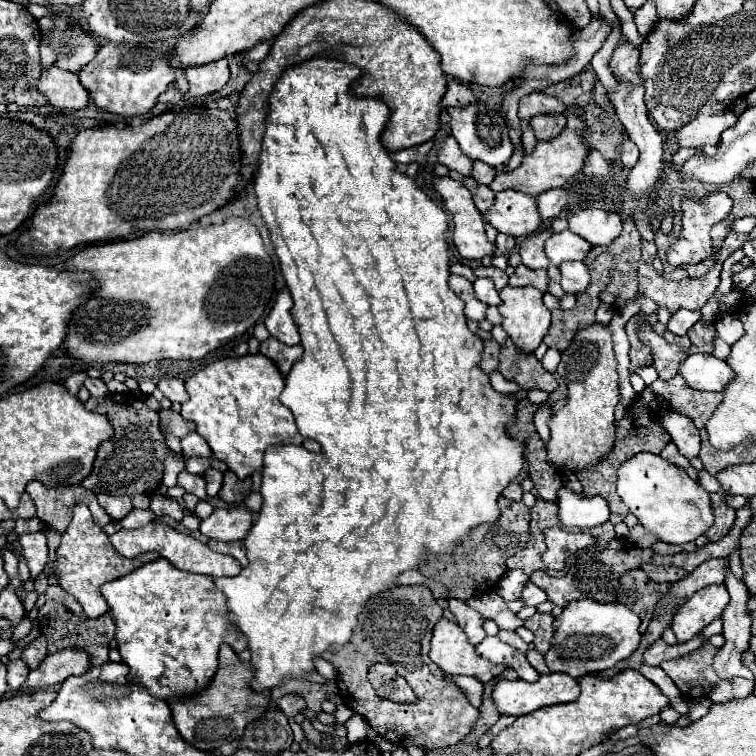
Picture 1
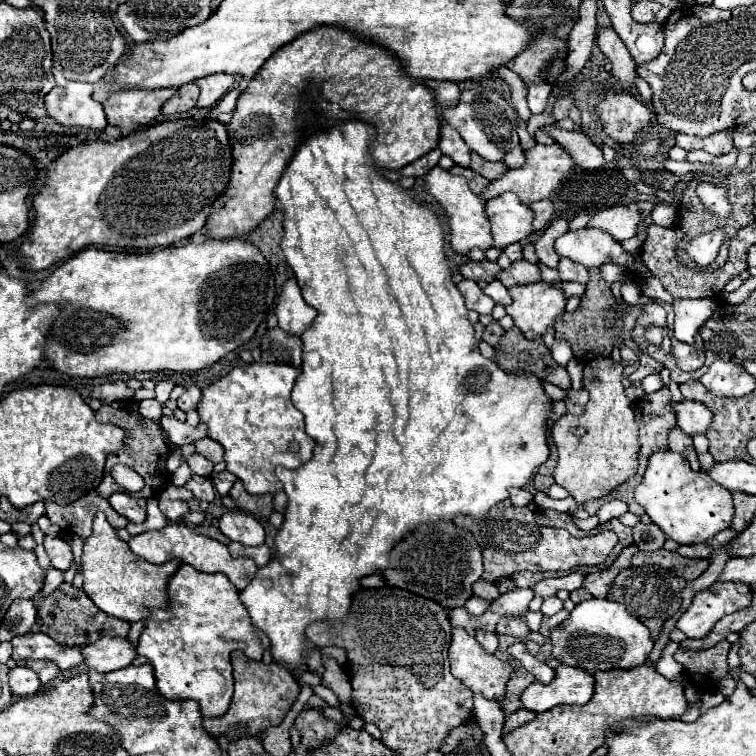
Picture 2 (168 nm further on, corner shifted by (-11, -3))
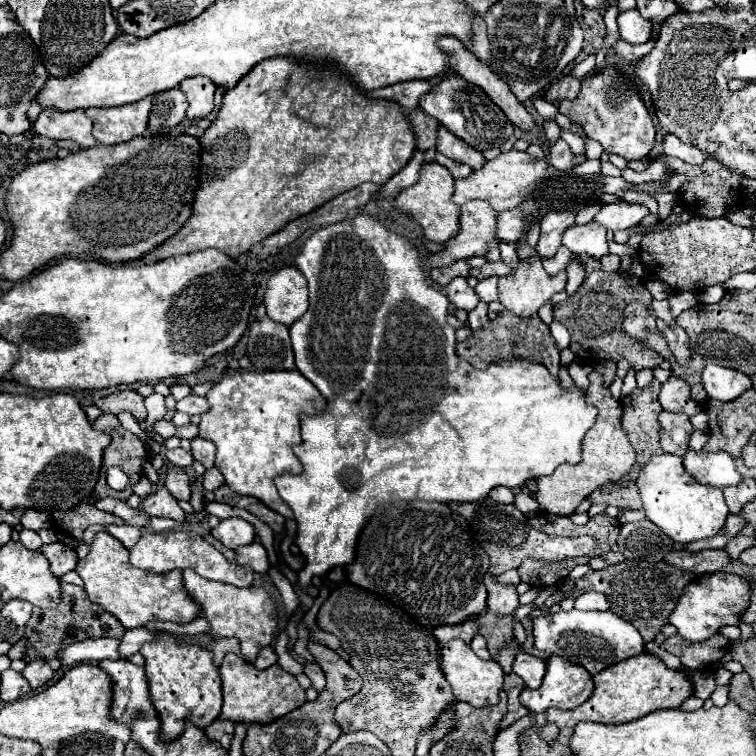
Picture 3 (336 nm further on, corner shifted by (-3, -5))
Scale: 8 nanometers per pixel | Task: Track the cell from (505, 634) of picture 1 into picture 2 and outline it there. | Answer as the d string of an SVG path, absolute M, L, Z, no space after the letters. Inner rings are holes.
M500 619L496 627L496 635L512 635L516 639L522 639L524 643L528 641L530 629L526 627L524 619Z

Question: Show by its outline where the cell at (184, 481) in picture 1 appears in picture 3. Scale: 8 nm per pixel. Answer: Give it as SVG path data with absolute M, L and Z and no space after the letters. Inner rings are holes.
M170 467L166 471L166 489L170 491L170 495L178 501L188 501L190 499L190 479L184 473L184 469L178 467Z

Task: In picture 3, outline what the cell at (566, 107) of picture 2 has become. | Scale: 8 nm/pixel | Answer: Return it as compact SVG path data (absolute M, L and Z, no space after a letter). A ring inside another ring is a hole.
M568 73L556 83L552 83L552 87L546 91L546 97L548 99L576 99L578 91L580 91L580 79Z

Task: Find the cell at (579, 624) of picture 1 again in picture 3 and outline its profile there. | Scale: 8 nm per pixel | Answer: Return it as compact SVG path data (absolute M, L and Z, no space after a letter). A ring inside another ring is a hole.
M572 609L572 611L558 611L534 619L534 647L540 651L560 655L570 663L586 667L590 675L596 675L608 665L640 655L644 651L644 641L642 635L632 627L632 623L620 619L612 611Z

